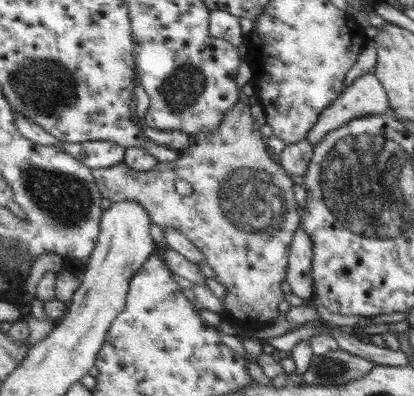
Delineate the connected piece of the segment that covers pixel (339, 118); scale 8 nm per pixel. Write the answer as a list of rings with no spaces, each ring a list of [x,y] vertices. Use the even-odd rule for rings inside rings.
[[[370,71],[356,77],[331,101],[314,125],[308,129],[305,140],[316,145],[326,133],[342,127],[347,121],[370,114],[385,113],[389,109],[387,97],[381,83]]]

